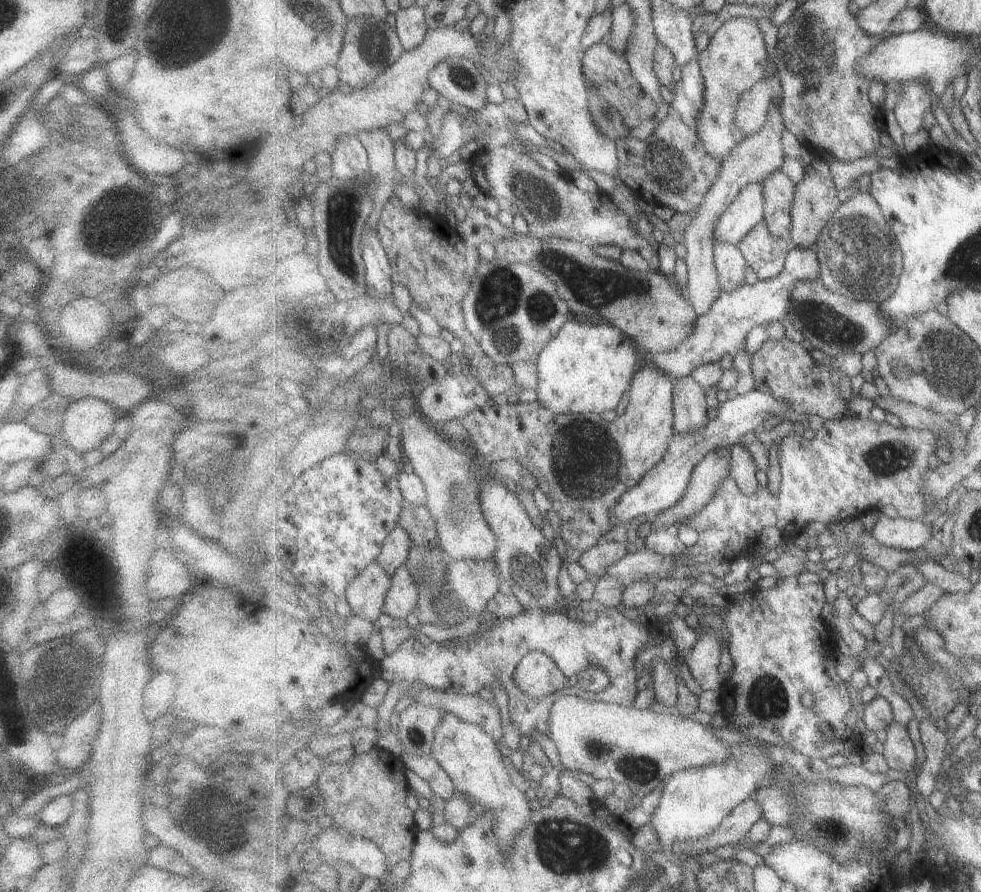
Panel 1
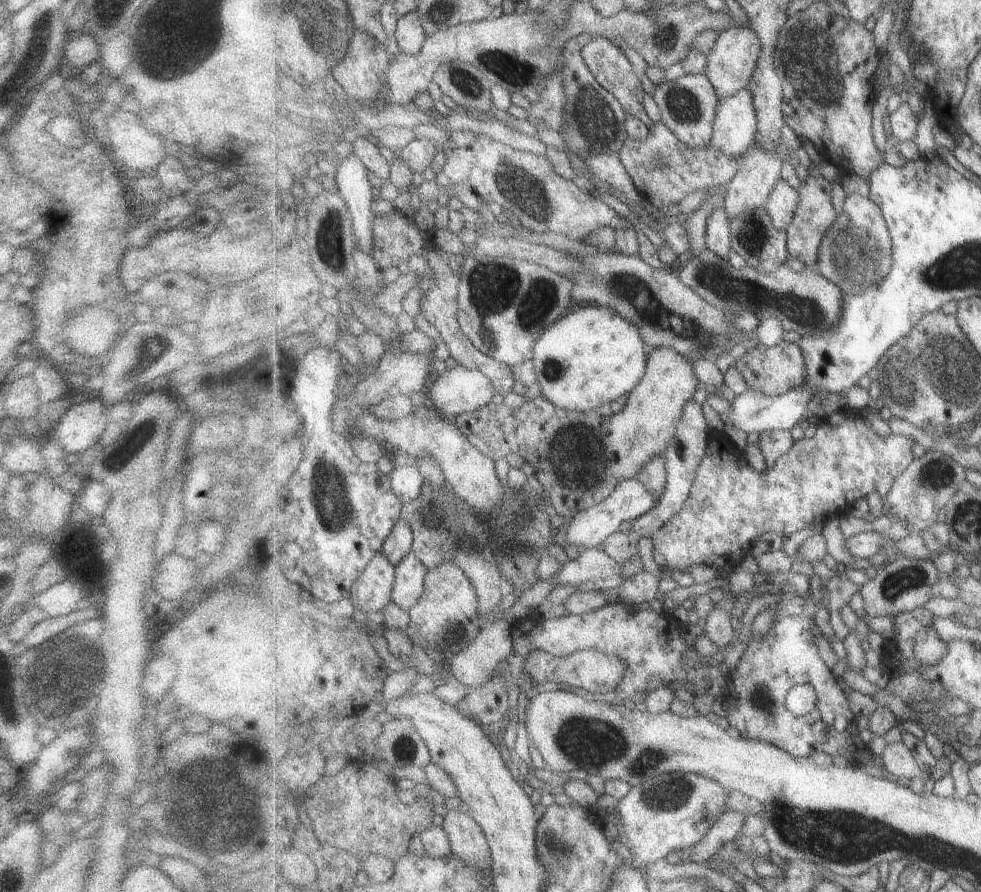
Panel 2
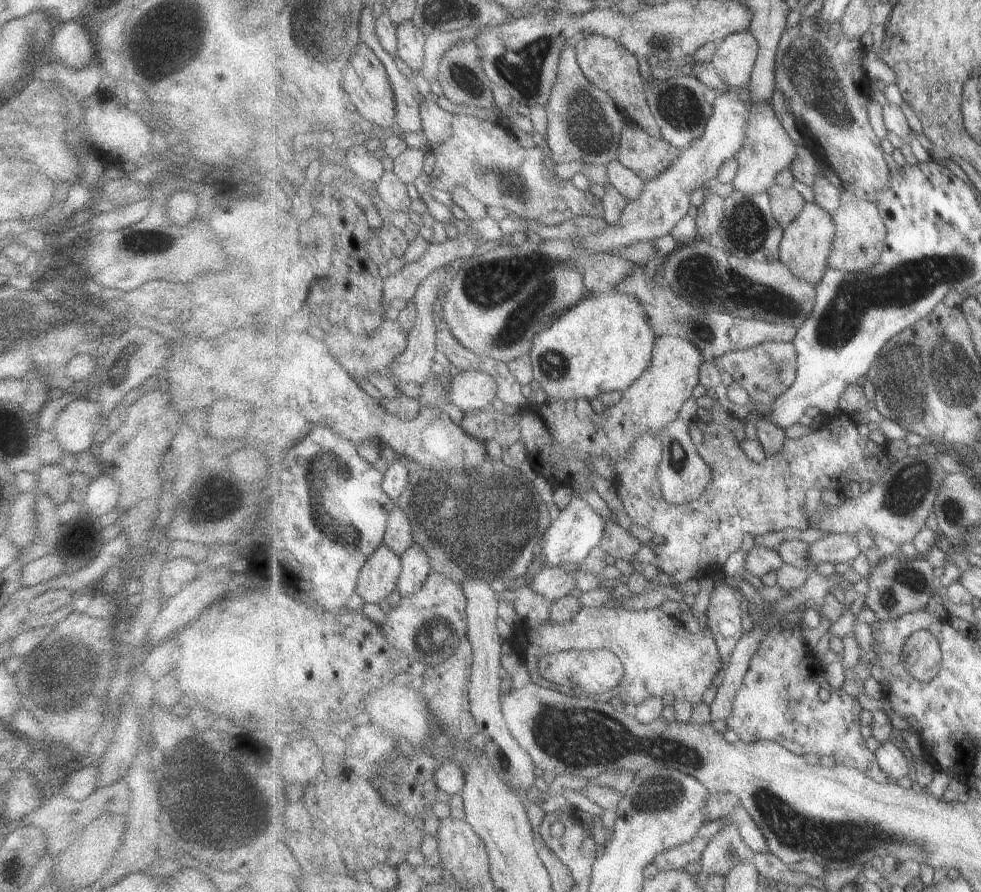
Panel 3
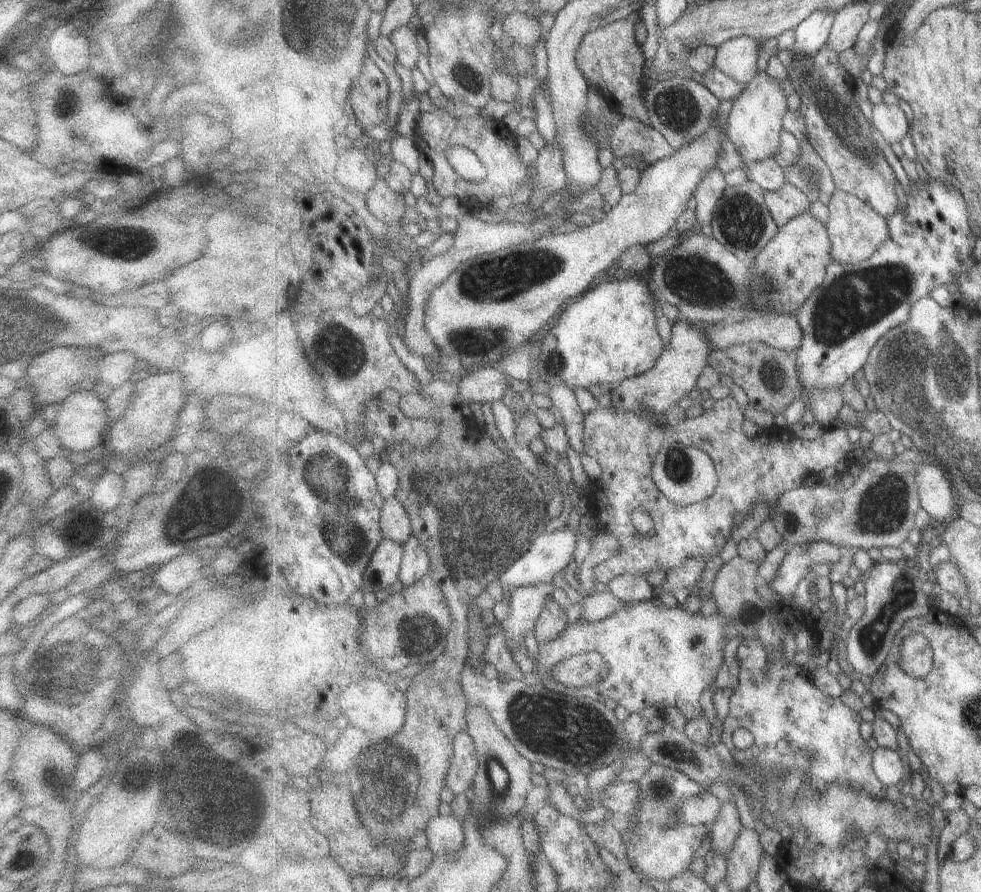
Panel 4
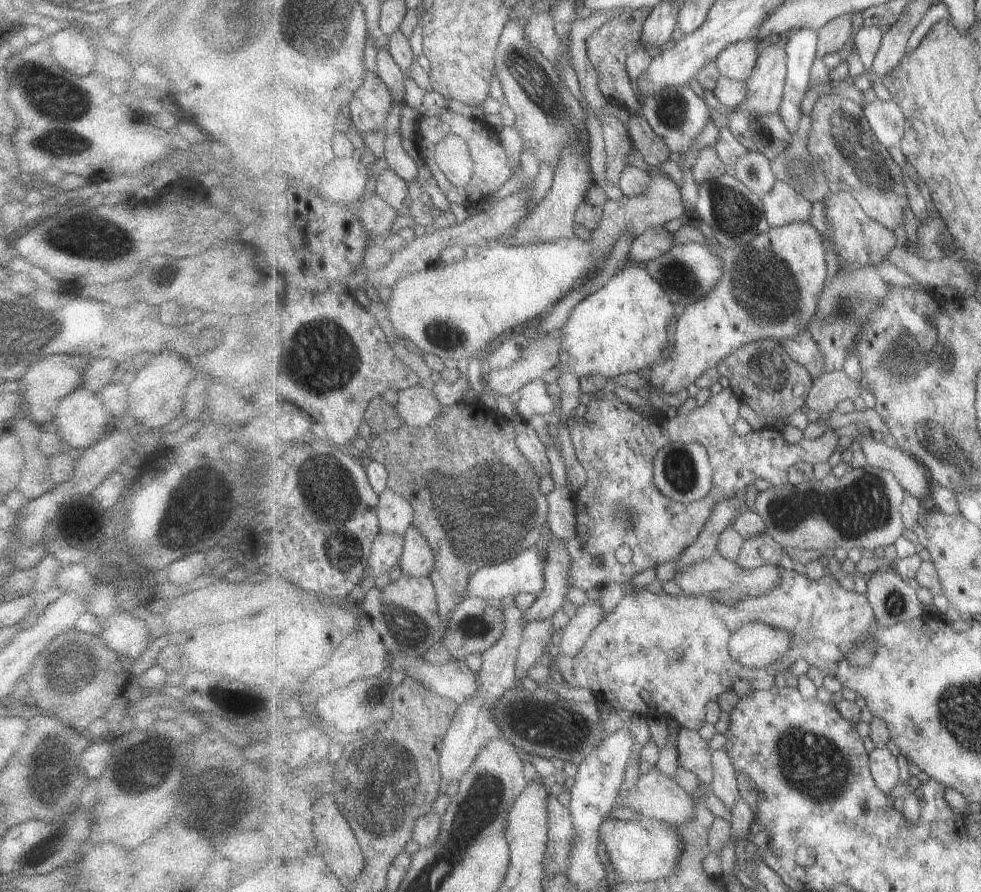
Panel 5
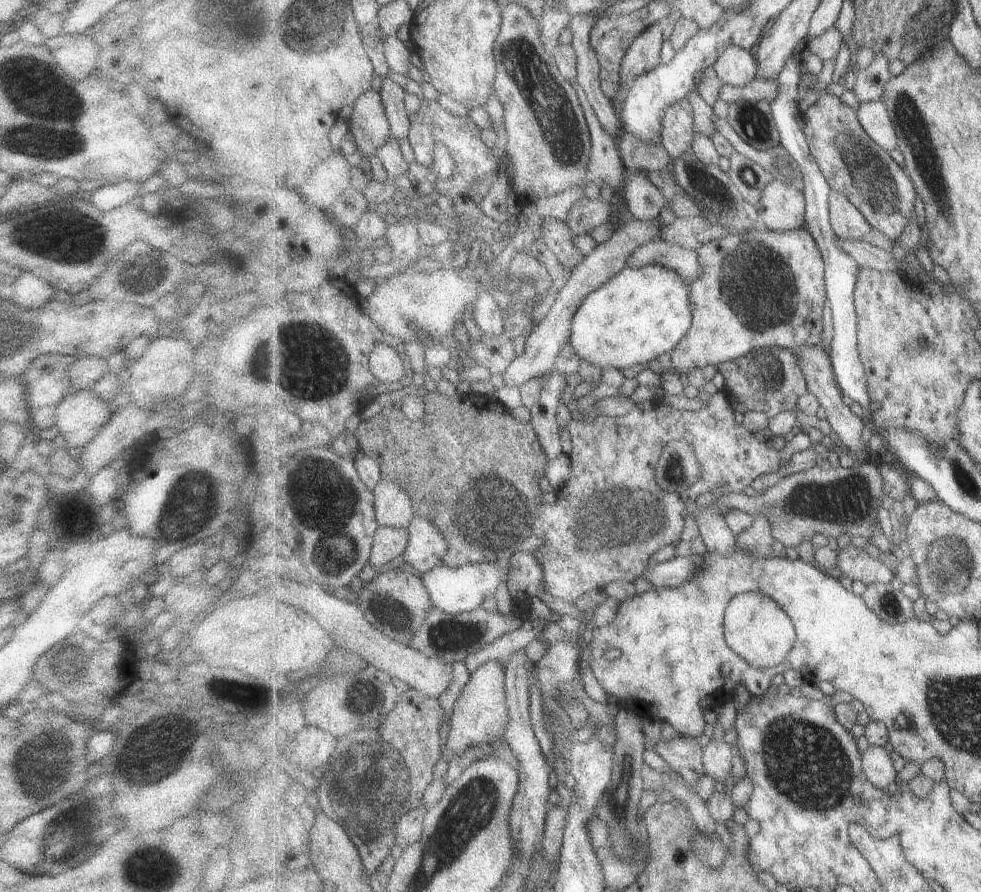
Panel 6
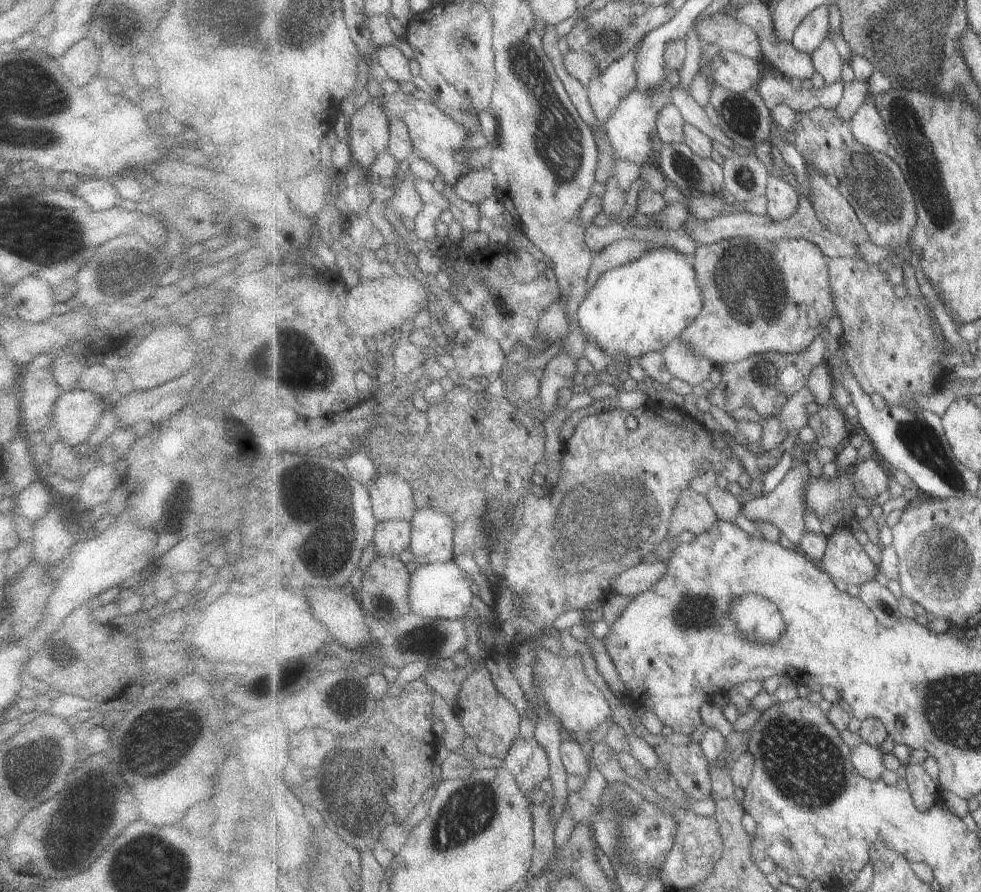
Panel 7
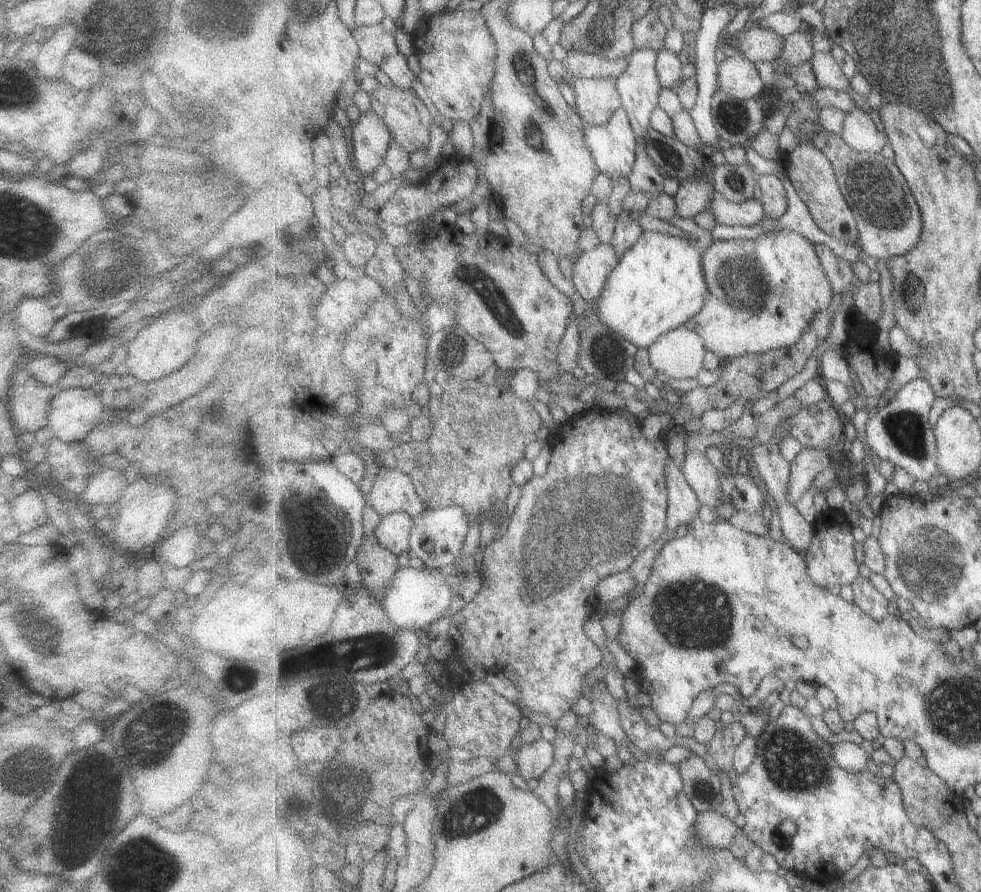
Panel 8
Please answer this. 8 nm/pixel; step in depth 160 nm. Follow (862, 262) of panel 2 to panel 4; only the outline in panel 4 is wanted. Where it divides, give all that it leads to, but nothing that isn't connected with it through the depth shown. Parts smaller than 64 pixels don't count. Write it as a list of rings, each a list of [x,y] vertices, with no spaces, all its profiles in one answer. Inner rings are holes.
[[[837,189],[829,204],[829,220],[826,222],[829,240],[832,242],[832,258],[842,263],[860,263],[874,256],[890,237],[889,223],[872,206],[857,195]]]

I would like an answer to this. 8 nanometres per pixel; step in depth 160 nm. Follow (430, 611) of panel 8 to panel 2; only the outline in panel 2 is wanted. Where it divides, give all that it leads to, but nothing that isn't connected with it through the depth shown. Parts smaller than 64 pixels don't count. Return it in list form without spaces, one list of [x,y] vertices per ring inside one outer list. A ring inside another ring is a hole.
[[[627,479],[626,481],[621,481],[615,488],[614,493],[609,498],[606,498],[605,501],[589,509],[582,510],[581,513],[577,513],[570,521],[565,522],[565,548],[568,549],[576,545],[579,547],[579,552],[583,552],[585,549],[598,547],[607,537],[616,533],[623,522],[629,520],[631,523],[653,510],[659,504],[661,498],[662,496],[656,495],[649,490],[646,484],[640,480]]]

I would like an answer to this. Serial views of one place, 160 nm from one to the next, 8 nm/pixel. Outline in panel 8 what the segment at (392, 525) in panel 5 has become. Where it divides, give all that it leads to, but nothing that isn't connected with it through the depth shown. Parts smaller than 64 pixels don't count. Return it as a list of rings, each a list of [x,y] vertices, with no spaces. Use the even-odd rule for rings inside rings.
[[[381,466],[368,494],[368,504],[382,517],[405,511],[414,519],[426,508],[413,475],[399,466]]]

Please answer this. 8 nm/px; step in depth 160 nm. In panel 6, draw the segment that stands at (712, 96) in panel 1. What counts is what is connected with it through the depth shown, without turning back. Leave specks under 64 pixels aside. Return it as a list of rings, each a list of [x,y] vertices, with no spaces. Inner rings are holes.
[[[730,46],[714,64],[725,85],[743,86],[755,80],[759,63],[755,56],[740,46]]]

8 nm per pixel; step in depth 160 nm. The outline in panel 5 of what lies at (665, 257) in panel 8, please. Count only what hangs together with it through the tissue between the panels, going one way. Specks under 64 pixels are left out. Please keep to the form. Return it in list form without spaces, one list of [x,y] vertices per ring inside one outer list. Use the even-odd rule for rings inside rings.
[[[631,263],[621,269],[613,278],[607,281],[599,290],[586,296],[573,310],[571,316],[562,327],[563,338],[560,350],[560,360],[557,369],[561,373],[574,373],[577,378],[602,374],[609,380],[623,373],[639,372],[643,368],[652,368],[661,360],[663,350],[669,342],[669,322],[671,318],[682,314],[678,304],[670,298],[662,283],[641,264]]]

